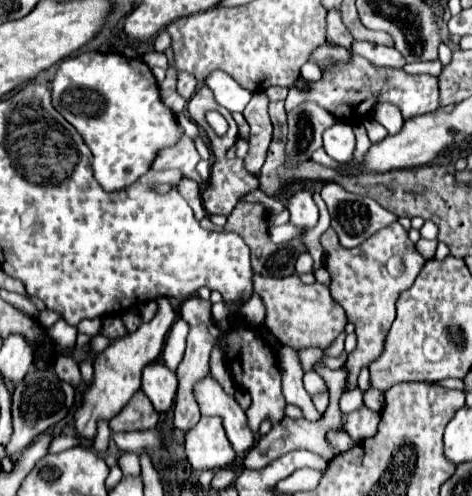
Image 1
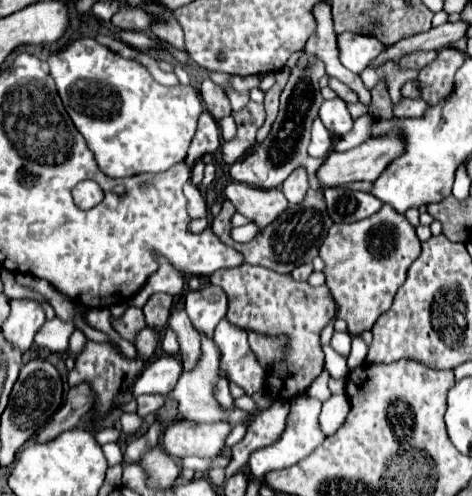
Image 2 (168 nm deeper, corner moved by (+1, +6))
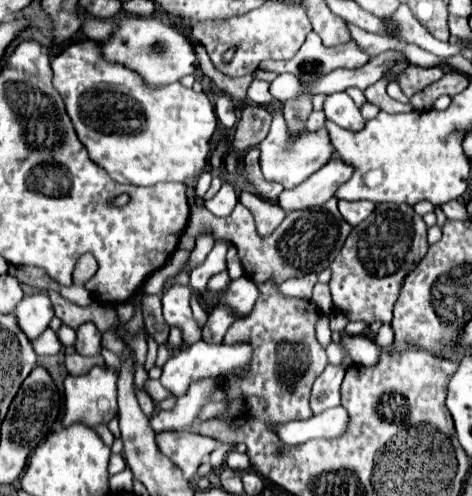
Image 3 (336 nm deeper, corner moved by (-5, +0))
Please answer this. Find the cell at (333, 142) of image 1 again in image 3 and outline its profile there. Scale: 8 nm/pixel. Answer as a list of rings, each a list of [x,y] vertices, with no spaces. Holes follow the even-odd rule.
[[[346,92],[328,94],[324,100],[324,112],[326,112],[326,118],[330,118],[332,122],[348,130],[362,130],[366,124],[366,120],[360,114],[360,108]]]

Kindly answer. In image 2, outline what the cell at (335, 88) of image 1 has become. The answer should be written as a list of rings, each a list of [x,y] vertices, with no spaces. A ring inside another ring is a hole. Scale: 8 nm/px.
[[[406,82],[406,84],[402,86],[402,98],[410,98],[410,100],[422,98],[422,90],[420,90],[418,82]]]

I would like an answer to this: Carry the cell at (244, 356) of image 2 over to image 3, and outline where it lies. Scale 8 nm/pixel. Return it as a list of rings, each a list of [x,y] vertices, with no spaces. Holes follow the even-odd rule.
[[[198,340],[194,346],[182,348],[180,352],[176,352],[162,368],[162,378],[160,382],[178,398],[184,396],[190,388],[192,382],[196,380],[204,380],[204,378],[218,378],[220,374],[228,374],[230,370],[238,370],[238,372],[246,372],[248,360],[252,356],[252,348],[248,344],[234,344],[234,346],[226,346],[226,344],[208,344],[204,340]]]

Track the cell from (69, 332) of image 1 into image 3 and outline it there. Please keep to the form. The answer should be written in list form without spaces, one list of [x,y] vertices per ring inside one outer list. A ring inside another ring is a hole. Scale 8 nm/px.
[[[44,330],[34,342],[34,350],[36,350],[36,354],[38,356],[50,356],[50,354],[58,354],[60,352],[60,348],[62,348],[62,344],[58,342],[58,338],[56,338],[56,334],[54,334],[54,330]]]

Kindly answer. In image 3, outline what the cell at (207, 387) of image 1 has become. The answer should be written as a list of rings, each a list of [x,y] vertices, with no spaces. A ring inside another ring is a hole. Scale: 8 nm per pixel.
[[[172,284],[172,286],[168,286],[162,292],[162,312],[164,312],[164,320],[170,326],[182,328],[182,336],[184,336],[184,344],[186,346],[188,344],[194,344],[196,340],[202,338],[200,326],[192,318],[190,294],[192,294],[192,290],[188,286],[182,286],[182,284]]]

